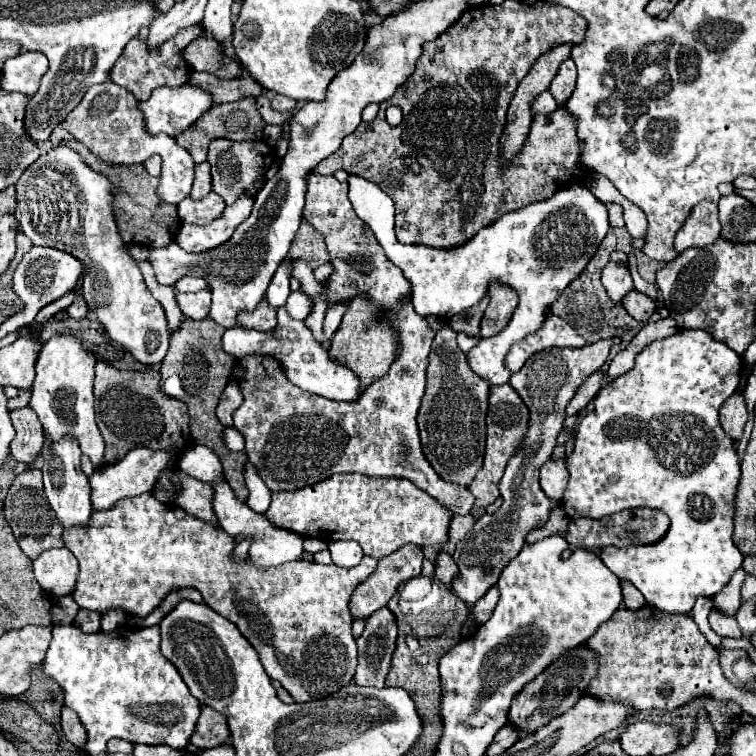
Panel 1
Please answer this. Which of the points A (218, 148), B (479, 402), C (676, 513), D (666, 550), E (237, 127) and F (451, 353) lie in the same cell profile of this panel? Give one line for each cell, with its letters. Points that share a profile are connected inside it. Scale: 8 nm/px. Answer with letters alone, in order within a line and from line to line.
A
B F
C D
E

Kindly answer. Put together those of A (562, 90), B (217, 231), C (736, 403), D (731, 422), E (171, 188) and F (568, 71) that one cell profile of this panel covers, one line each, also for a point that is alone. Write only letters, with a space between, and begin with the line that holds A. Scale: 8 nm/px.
A F
B
C D
E

